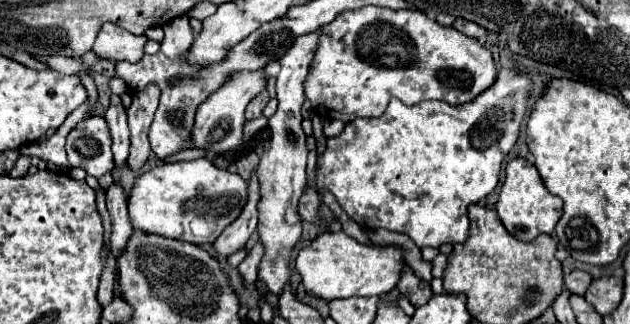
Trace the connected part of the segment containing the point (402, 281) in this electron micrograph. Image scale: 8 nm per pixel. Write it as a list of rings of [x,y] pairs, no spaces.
[[[405,264],[405,268],[403,268],[403,272],[401,272],[397,290],[403,292],[403,294],[411,300],[411,304],[413,304],[415,308],[427,304],[427,302],[431,300],[431,296],[433,296],[431,284],[425,282],[425,280],[421,280],[421,278],[417,278],[415,272],[413,272],[407,264]]]

